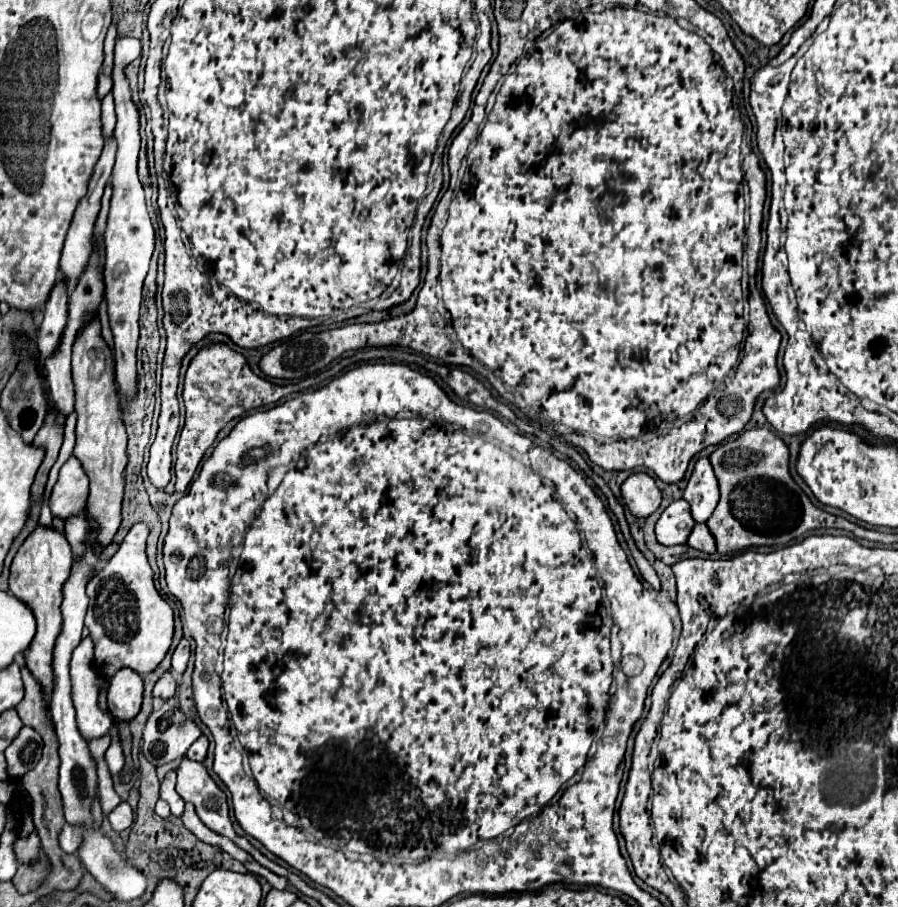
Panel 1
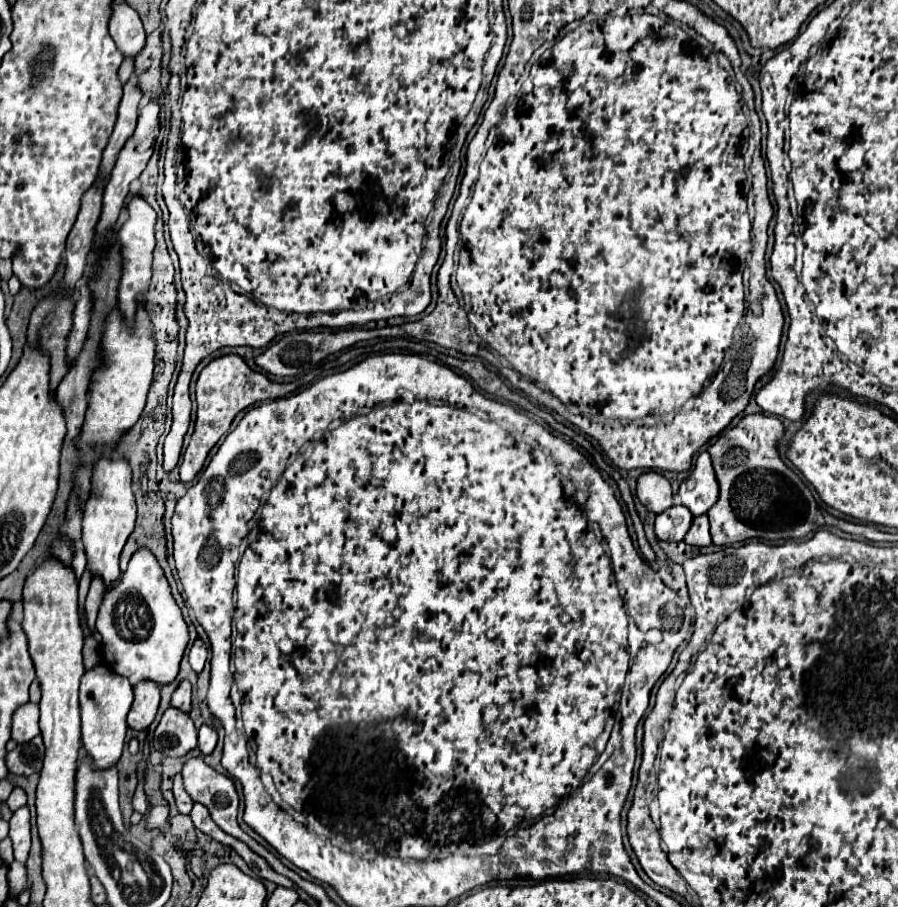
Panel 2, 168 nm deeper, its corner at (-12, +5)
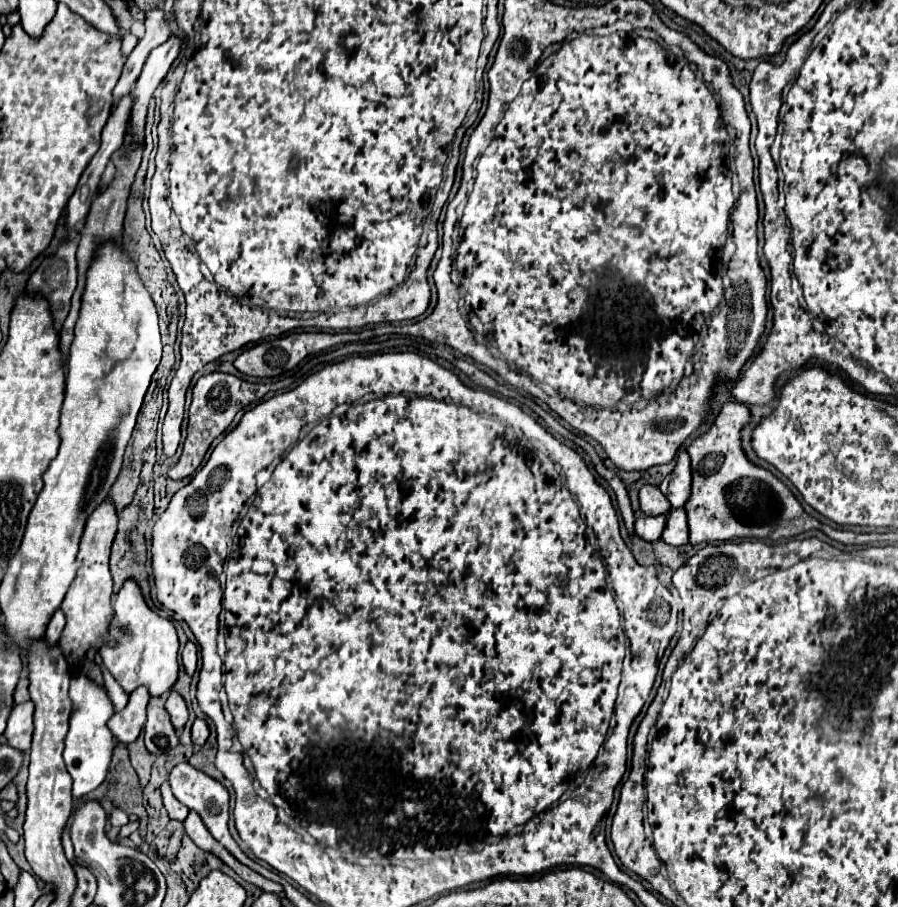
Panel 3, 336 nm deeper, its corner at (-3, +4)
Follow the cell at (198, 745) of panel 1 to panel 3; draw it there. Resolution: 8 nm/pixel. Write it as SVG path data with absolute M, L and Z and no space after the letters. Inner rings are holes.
M197 718L197 720L193 722L191 732L193 732L191 738L193 738L193 744L195 744L195 746L203 746L205 740L209 738L209 726L207 726L207 722L201 720L201 718Z

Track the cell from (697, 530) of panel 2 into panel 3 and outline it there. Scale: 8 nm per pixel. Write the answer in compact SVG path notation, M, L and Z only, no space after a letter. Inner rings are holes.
M671 508L667 514L665 532L661 534L661 540L671 546L683 546L689 542L689 528L687 528L687 516L683 508Z

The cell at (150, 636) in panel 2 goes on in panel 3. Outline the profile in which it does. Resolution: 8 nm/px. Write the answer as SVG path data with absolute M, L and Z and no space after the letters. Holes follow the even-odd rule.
M127 580L121 592L117 594L113 610L115 618L111 622L111 636L117 642L117 646L101 648L99 654L103 658L103 664L127 694L131 694L137 686L147 686L151 698L163 696L173 688L179 672L177 664L179 640L173 622L149 610L149 606L141 596L139 586L133 580Z

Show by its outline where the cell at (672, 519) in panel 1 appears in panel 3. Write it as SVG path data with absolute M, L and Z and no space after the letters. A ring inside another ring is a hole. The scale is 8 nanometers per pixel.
M639 516L635 520L635 534L647 542L655 542L661 538L661 532L665 528L665 516Z

